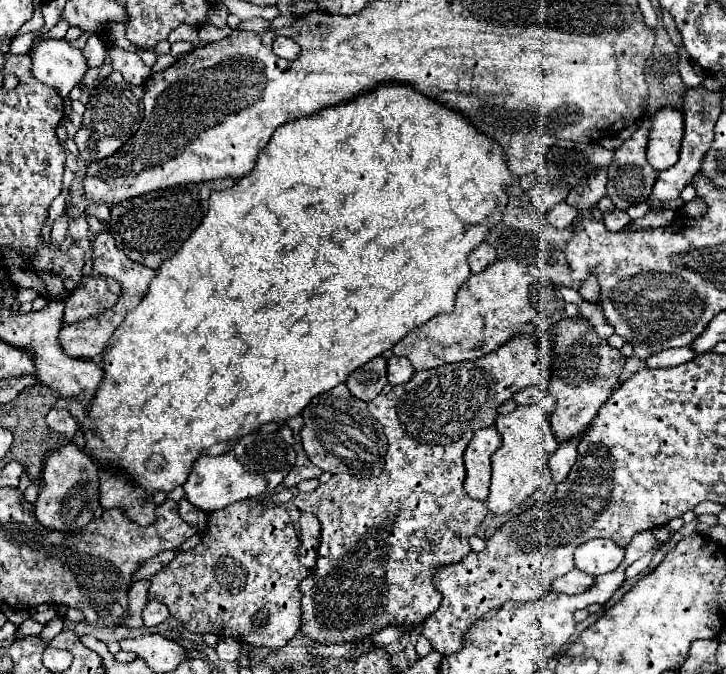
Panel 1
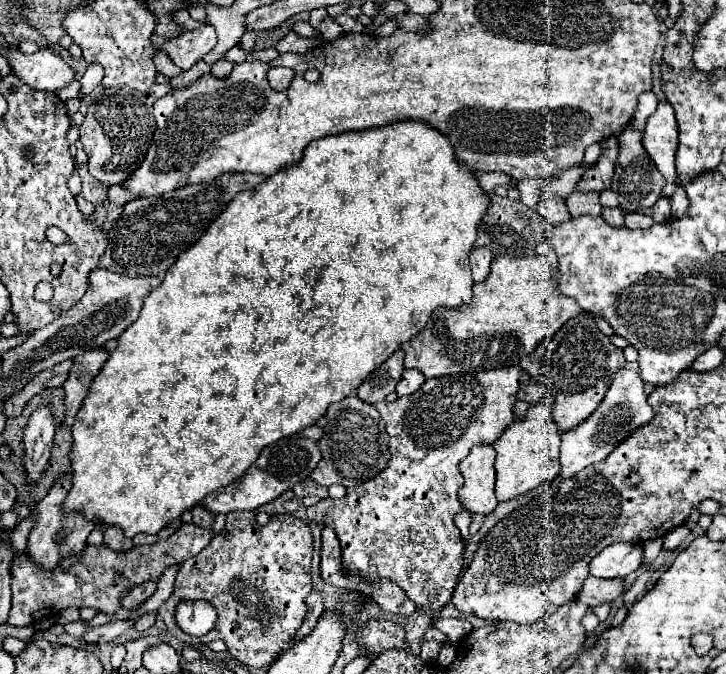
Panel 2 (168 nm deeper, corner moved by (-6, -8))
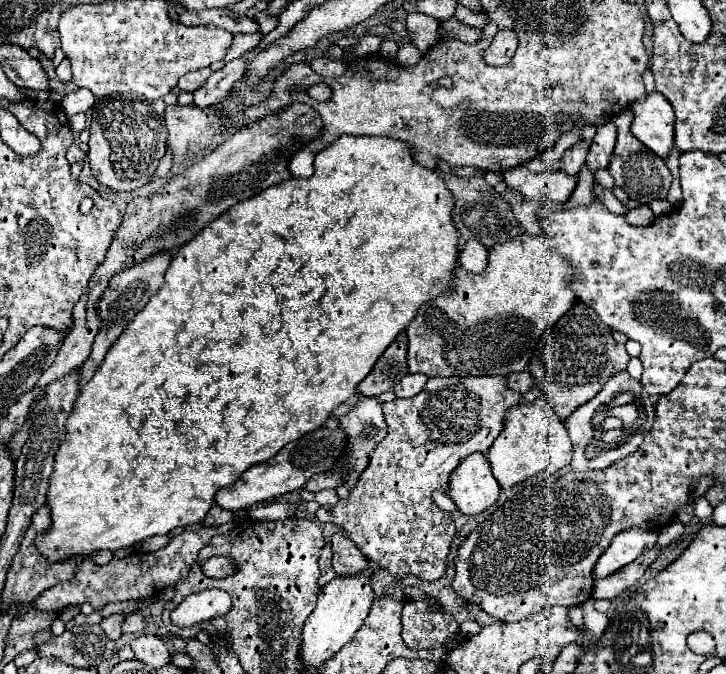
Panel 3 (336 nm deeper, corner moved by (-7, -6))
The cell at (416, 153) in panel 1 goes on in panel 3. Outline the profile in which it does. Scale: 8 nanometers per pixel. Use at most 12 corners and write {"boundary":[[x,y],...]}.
{"boundary":[[342,135],[180,247],[80,389],[56,561],[200,523],[452,293]]}

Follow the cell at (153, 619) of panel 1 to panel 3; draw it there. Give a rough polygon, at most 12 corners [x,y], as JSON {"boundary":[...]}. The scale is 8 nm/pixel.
{"boundary":[[142,611],[128,615],[122,633],[144,633],[148,619]]}

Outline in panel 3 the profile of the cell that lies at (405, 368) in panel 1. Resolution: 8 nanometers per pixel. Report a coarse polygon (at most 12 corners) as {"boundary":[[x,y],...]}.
{"boundary":[[406,375],[396,387],[396,397],[408,399],[422,391],[428,377]]}

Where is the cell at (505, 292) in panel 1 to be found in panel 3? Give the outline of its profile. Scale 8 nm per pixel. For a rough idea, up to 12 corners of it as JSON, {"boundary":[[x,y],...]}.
{"boundary":[[546,237],[490,249],[420,307],[408,371],[526,369],[576,303]]}

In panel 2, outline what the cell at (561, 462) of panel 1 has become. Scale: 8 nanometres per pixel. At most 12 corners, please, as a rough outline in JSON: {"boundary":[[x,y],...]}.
{"boundary":[[637,363],[563,433],[561,477],[607,457],[655,417]]}

